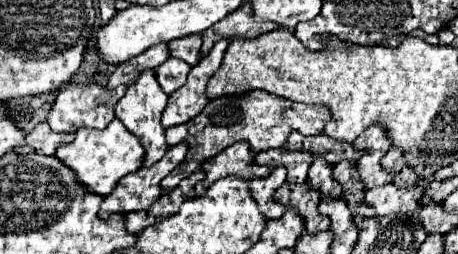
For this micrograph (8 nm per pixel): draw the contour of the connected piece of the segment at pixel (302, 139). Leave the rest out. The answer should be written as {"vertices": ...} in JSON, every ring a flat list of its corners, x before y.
{"vertices":[[292,132,288,136,288,142,284,148,286,150,308,150,314,154,322,154,332,164,338,164,340,160,356,162,356,158,360,158,360,150,356,150,352,144,348,144,344,140,336,140,326,134,304,136,300,132]]}

